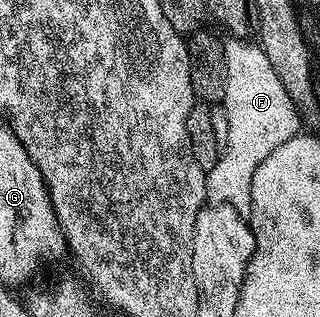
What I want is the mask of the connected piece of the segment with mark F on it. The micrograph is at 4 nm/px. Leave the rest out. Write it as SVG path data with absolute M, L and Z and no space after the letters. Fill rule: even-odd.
M231 38L223 45L225 66L227 67L227 85L222 106L228 112L228 142L221 148L219 161L207 174L208 201L233 206L239 215L247 218L251 215L251 183L253 174L265 158L289 138L298 136L300 109L281 86L281 78L269 66L269 58L258 43L247 38Z

